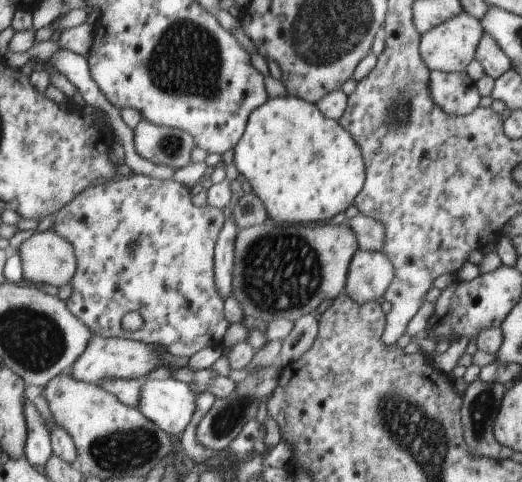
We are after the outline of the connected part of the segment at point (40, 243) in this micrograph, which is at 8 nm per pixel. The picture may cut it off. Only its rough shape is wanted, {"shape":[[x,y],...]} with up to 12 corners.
{"shape":[[54,228],[19,246],[22,278],[64,286],[74,248]]}

